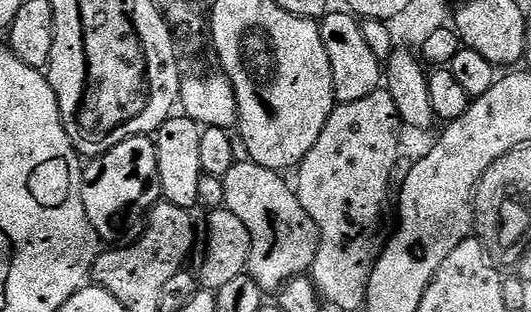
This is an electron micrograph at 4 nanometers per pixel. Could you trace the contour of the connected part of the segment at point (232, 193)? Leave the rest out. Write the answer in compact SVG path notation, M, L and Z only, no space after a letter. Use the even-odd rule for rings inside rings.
M236 161L233 169L225 173L223 188L225 189L225 207L232 211L249 229L251 252L247 262L246 274L252 275L264 293L275 293L286 286L291 279L306 276L310 272L313 261L319 252L319 226L305 213L298 194L286 183L284 176L278 171L270 171L250 161Z

